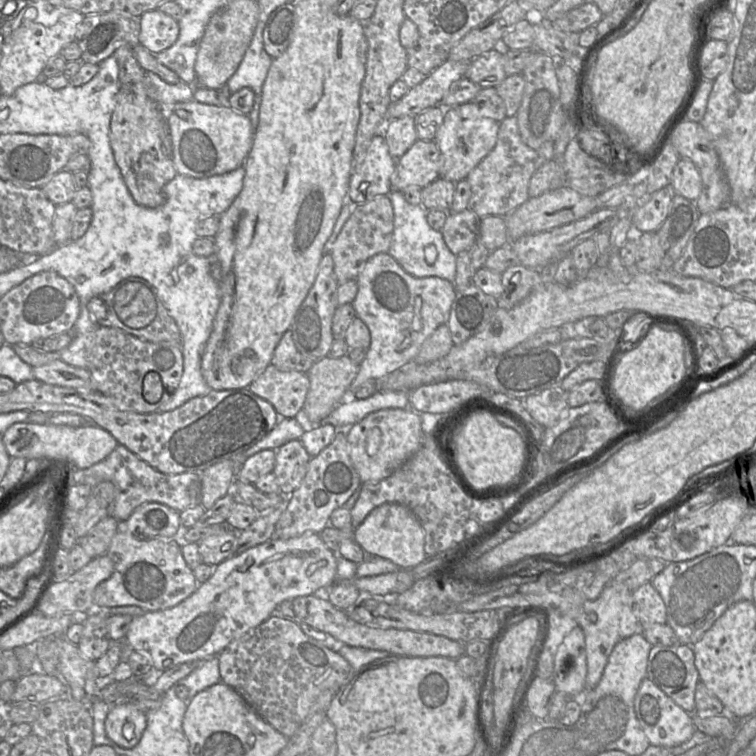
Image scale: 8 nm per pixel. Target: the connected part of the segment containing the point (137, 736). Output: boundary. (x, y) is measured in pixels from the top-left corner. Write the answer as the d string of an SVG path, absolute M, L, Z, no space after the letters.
M127 702L111 705L104 723L106 736L125 749L139 743L146 726L146 713Z

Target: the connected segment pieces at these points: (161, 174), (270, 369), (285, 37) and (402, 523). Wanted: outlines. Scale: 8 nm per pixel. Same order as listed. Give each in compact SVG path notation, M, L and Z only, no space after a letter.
M120 86L110 120L109 138L116 164L133 200L147 208L157 208L165 202L164 186L178 174L173 162L173 149L166 123L166 112L167 108L160 108L149 98L137 99L130 87Z
M269 364L248 388L269 402L280 418L295 418L303 408L309 386L306 373L281 371Z
M287 2L269 15L263 29L263 43L266 52L273 59L284 53L294 36L295 27L294 3Z
M385 503L373 509L354 529L359 545L369 554L390 560L400 569L412 569L425 560L425 531L420 520L408 507L398 503Z

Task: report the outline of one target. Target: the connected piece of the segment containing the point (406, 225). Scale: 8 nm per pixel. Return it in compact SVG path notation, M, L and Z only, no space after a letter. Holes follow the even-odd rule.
M391 190L387 197L390 199L394 213L394 228L390 247L387 253L410 275L417 278L439 277L454 284L456 275L456 256L448 249L441 231L429 226L426 219L427 210L422 205L409 204L402 191ZM433 245L437 250L437 258L429 264L425 260L424 250Z

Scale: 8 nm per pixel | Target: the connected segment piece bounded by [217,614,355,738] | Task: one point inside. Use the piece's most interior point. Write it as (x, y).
(279, 671)

